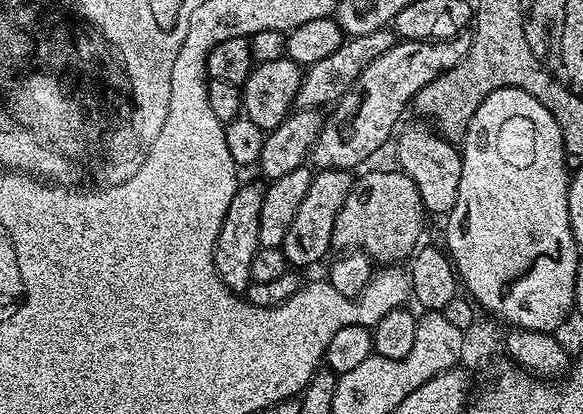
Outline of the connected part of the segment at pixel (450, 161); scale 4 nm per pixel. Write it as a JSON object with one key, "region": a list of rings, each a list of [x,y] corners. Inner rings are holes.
{"region":[[[421,124],[415,125],[414,128],[400,129],[401,137],[400,132],[396,137],[396,140],[398,139],[396,167],[406,172],[411,182],[415,182],[426,213],[448,214],[455,206],[455,198],[459,198],[462,153],[458,149],[456,152],[453,149],[456,147],[450,141],[438,136],[432,127]]]}

